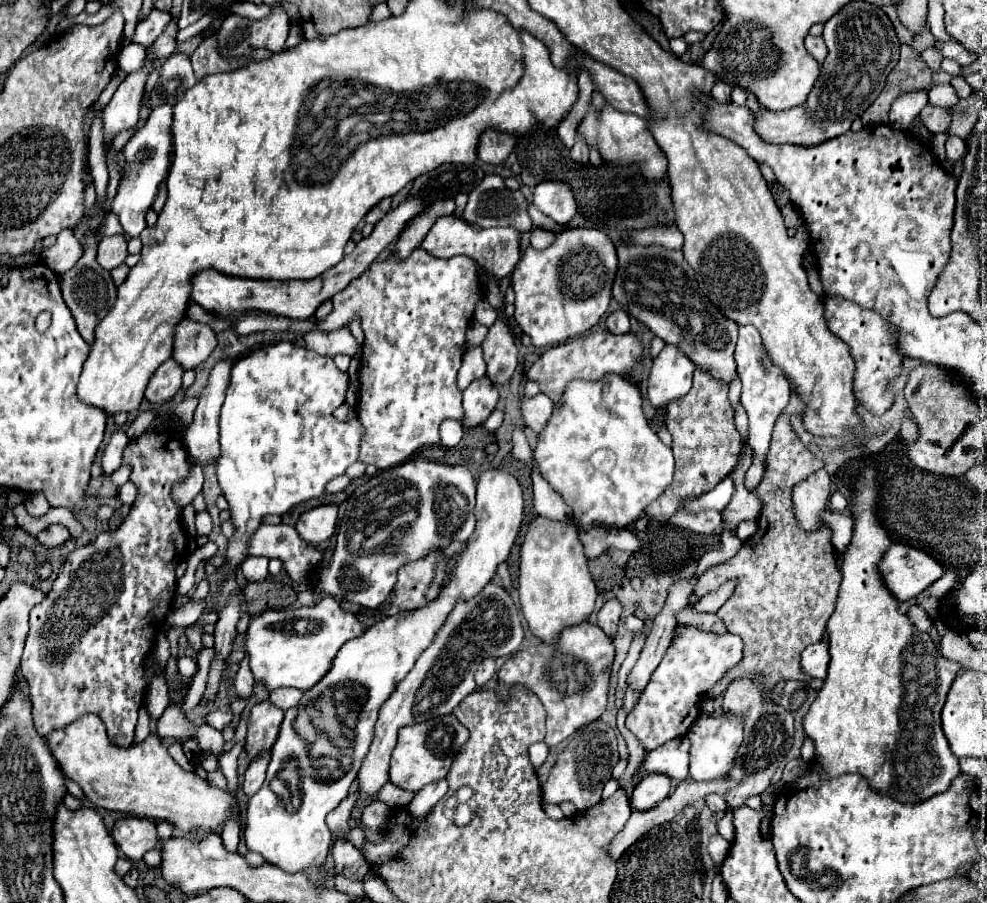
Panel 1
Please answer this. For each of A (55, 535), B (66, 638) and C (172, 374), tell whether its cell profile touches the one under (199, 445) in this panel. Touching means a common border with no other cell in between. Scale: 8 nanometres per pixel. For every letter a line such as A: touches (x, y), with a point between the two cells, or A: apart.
A: apart
B: touches (185, 446)
C: apart

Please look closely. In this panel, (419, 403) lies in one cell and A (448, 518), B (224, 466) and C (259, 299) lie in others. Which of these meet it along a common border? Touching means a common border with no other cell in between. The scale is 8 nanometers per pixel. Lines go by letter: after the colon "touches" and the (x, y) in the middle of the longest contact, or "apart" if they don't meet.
A: touches (396, 465)
B: touches (361, 436)
C: touches (260, 310)

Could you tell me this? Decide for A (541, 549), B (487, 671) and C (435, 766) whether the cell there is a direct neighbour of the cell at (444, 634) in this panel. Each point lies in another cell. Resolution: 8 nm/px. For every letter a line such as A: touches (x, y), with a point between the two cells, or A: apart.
A: touches (519, 611)
B: touches (477, 667)
C: touches (398, 735)

